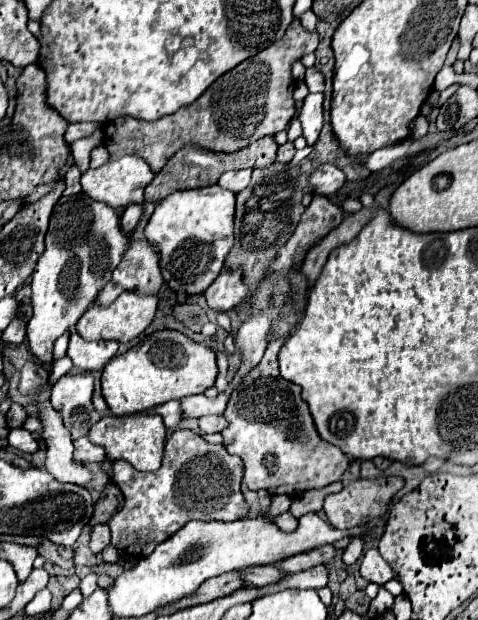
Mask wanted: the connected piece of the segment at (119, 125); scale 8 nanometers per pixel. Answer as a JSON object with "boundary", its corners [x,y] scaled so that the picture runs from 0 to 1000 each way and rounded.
{"boundary":[[[615,32],[598,48],[594,61],[573,68],[569,74],[561,74],[556,81],[540,84],[536,90],[502,100],[494,110],[485,110],[481,116],[473,116],[469,123],[460,123],[410,165],[402,165],[397,171],[381,171],[372,181],[356,184],[356,187],[339,187],[331,194],[285,194],[276,187],[251,187],[234,197],[226,197],[226,223],[222,223],[222,239],[230,245],[230,255],[251,255],[259,248],[280,248],[289,255],[297,255],[322,277],[331,277],[343,261],[351,258],[351,252],[360,252],[377,235],[385,232],[414,232],[418,239],[444,242],[444,245],[490,245],[510,239],[515,232],[552,223],[556,216],[577,216],[586,210],[603,206],[603,197],[611,187],[619,187],[619,168],[611,158],[611,148],[619,142],[615,126],[611,126],[611,100],[628,90],[655,85],[667,71],[667,58],[661,52],[640,52],[630,35]]]}

